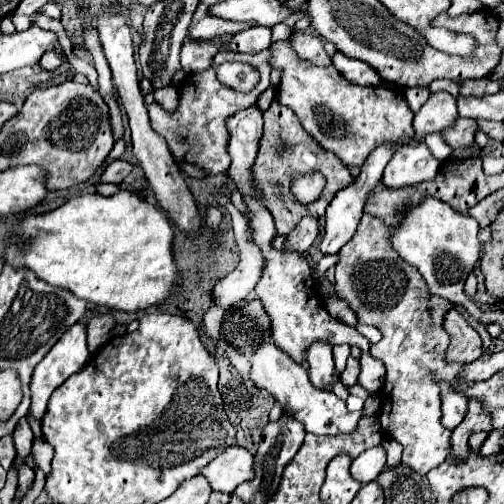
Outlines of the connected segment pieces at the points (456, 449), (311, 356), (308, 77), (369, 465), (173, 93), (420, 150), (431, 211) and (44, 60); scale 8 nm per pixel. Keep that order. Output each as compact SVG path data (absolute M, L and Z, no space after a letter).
M477 398L469 400L467 414L465 414L463 422L453 430L453 454L451 456L465 458L465 452L469 452L469 446L467 446L469 436L473 432L491 432L489 420L491 420L491 416L483 408L483 404Z
M313 342L307 348L307 356L305 356L307 364L309 364L309 378L313 382L313 386L323 388L325 384L333 384L333 392L335 396L347 398L347 388L339 382L337 376L333 376L333 358L331 358L331 344L327 342Z
M289 40L271 44L273 64L279 64L283 70L279 84L279 102L291 108L303 128L333 154L341 156L349 168L359 168L369 152L382 144L403 144L414 136L413 112L403 96L403 92L373 86L363 88L347 82L335 66L319 68L305 60L297 60L297 54L289 48Z
M383 446L369 448L353 460L351 476L361 484L369 484L381 474L381 470L385 468L385 462L387 462L387 454L385 454Z
M168 86L167 88L159 88L153 92L153 100L161 105L167 112L176 110L180 98L178 88Z
M425 142L403 144L397 148L383 172L383 184L389 188L413 186L433 180L439 172L439 160L433 158Z
M425 196L417 206L407 208L399 226L393 230L391 246L397 254L413 264L427 280L429 292L463 304L463 276L467 276L479 260L479 224L475 218L453 210L447 202Z
M49 50L49 52L45 52L45 54L41 56L39 66L41 66L43 70L55 70L55 68L61 66L61 62L63 62L63 54L59 54L59 52L55 52L55 50Z

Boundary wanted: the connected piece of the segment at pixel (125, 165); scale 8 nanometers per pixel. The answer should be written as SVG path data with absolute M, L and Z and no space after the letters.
M115 160L111 162L103 176L101 176L101 182L113 182L113 184L121 184L123 178L133 170L133 164L131 162L125 162L125 160Z

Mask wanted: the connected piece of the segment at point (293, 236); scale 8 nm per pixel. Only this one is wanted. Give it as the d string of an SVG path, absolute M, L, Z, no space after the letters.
M305 216L295 228L293 232L287 234L287 240L285 240L285 248L287 252L307 252L309 246L313 244L313 240L317 238L319 234L319 220L311 218L311 216Z

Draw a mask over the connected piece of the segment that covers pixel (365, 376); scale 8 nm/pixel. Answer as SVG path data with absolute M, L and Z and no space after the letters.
M362 356L360 360L361 373L358 383L370 393L379 393L384 386L386 369L381 361L371 356Z

